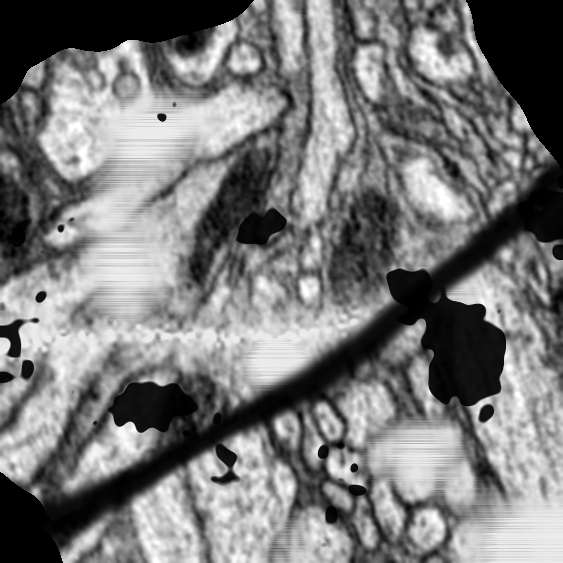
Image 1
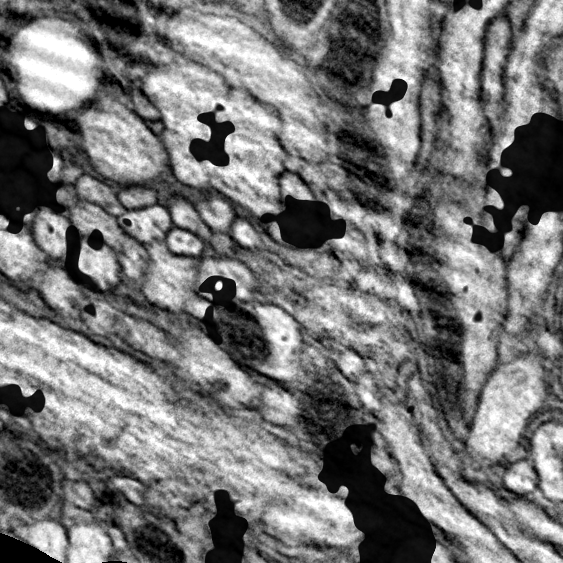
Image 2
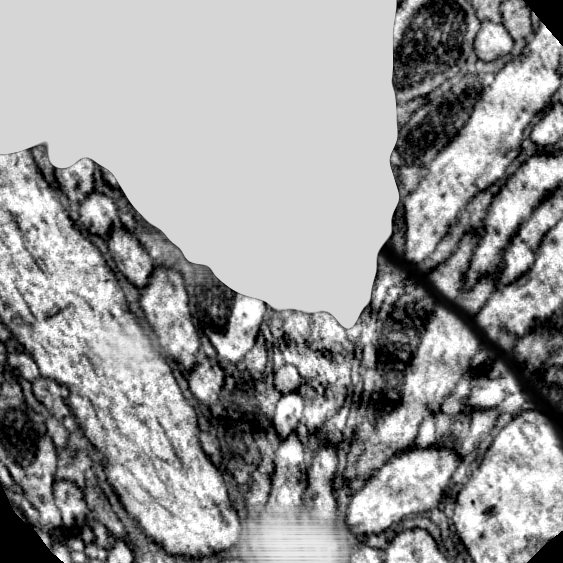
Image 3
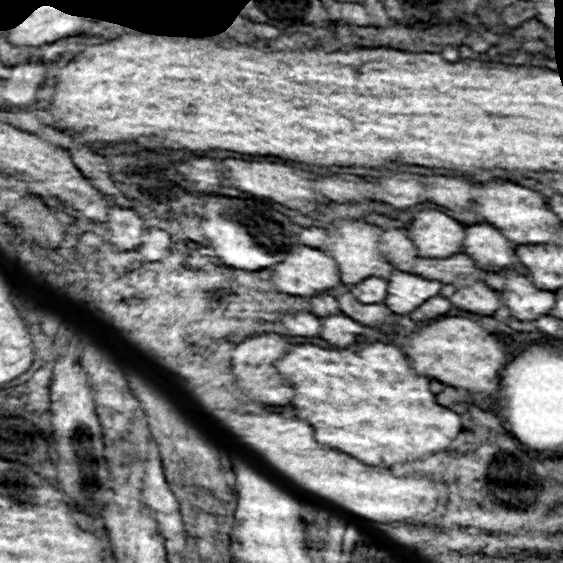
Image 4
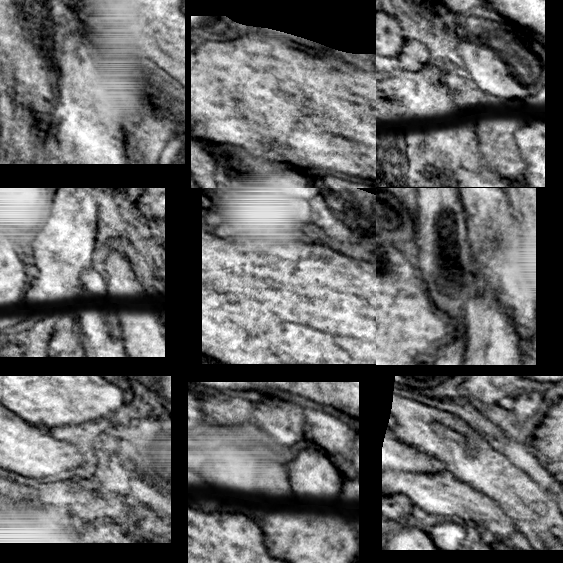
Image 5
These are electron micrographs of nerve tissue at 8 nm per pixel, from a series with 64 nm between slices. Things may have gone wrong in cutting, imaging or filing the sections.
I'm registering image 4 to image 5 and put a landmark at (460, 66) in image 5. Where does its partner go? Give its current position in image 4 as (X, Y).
(203, 245)

